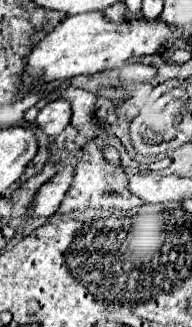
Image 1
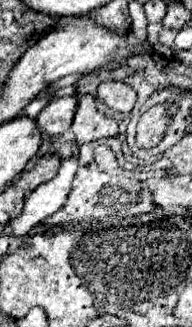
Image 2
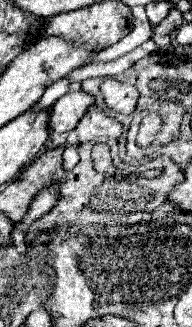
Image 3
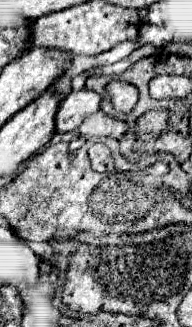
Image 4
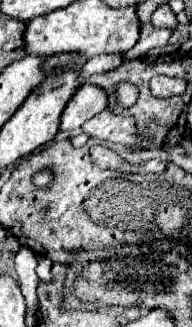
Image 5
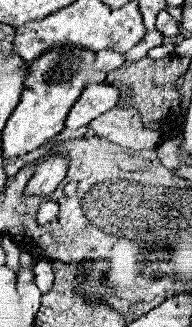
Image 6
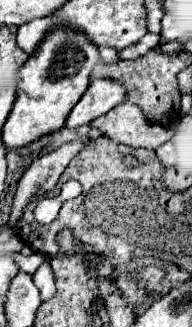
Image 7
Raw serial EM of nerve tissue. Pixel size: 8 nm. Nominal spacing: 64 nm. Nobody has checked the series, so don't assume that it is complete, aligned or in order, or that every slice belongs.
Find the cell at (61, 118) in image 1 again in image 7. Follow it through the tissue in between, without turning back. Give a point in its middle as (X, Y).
(103, 96)

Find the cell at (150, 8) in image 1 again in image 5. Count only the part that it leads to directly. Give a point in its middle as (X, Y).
(163, 17)

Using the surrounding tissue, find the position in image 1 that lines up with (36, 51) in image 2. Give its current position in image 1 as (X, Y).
(36, 50)

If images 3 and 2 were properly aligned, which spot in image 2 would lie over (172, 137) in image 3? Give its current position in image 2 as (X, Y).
(171, 136)

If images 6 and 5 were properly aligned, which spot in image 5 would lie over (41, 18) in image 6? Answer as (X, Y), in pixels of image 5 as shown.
(46, 14)

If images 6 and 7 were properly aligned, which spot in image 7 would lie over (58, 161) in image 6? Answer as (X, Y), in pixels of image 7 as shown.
(55, 162)

